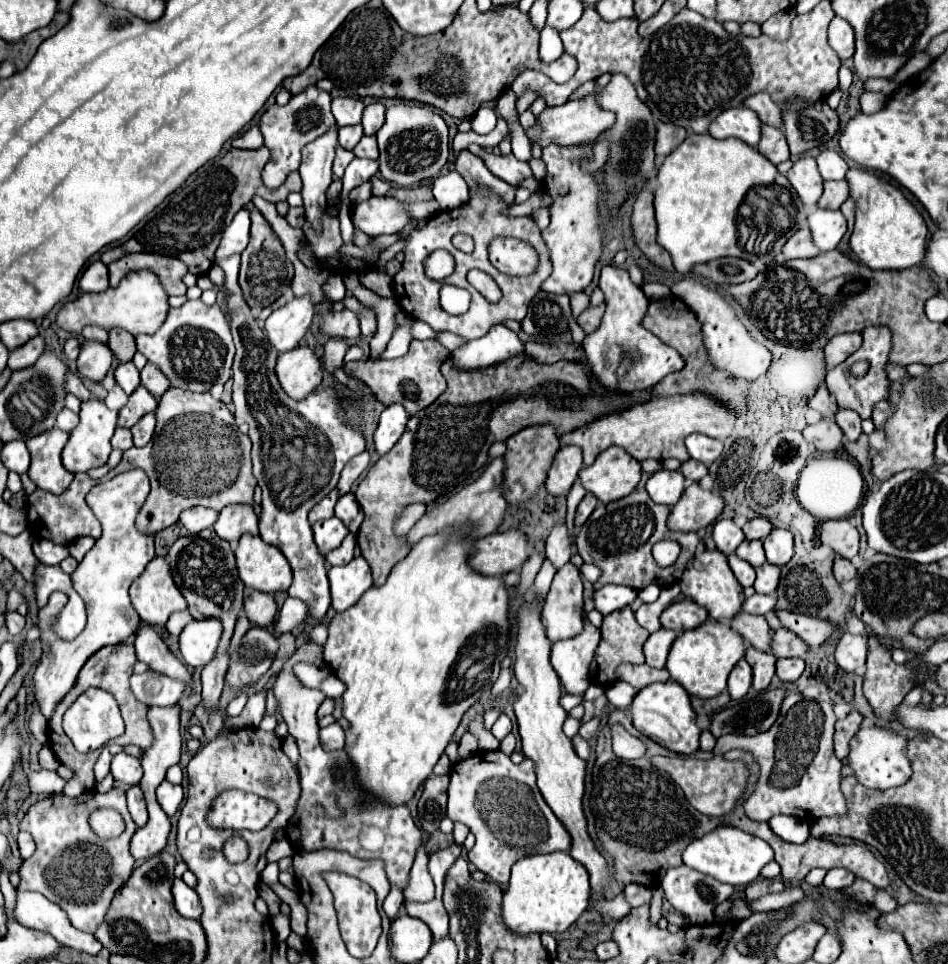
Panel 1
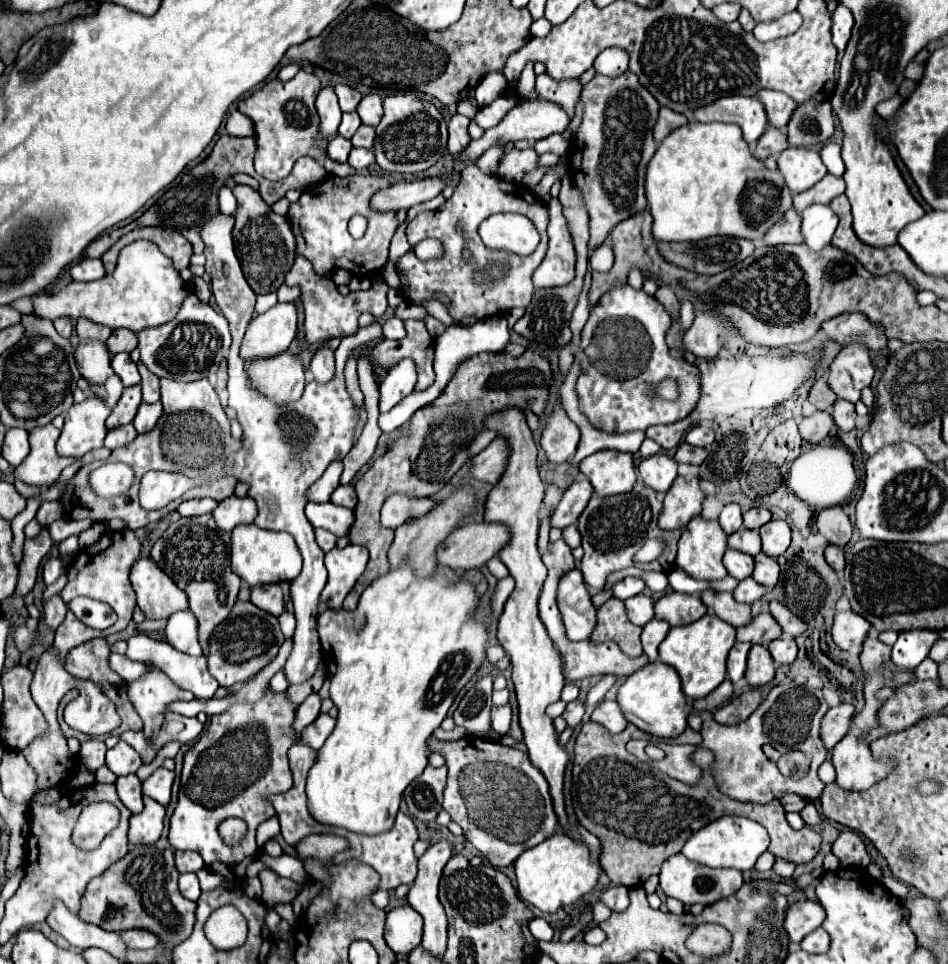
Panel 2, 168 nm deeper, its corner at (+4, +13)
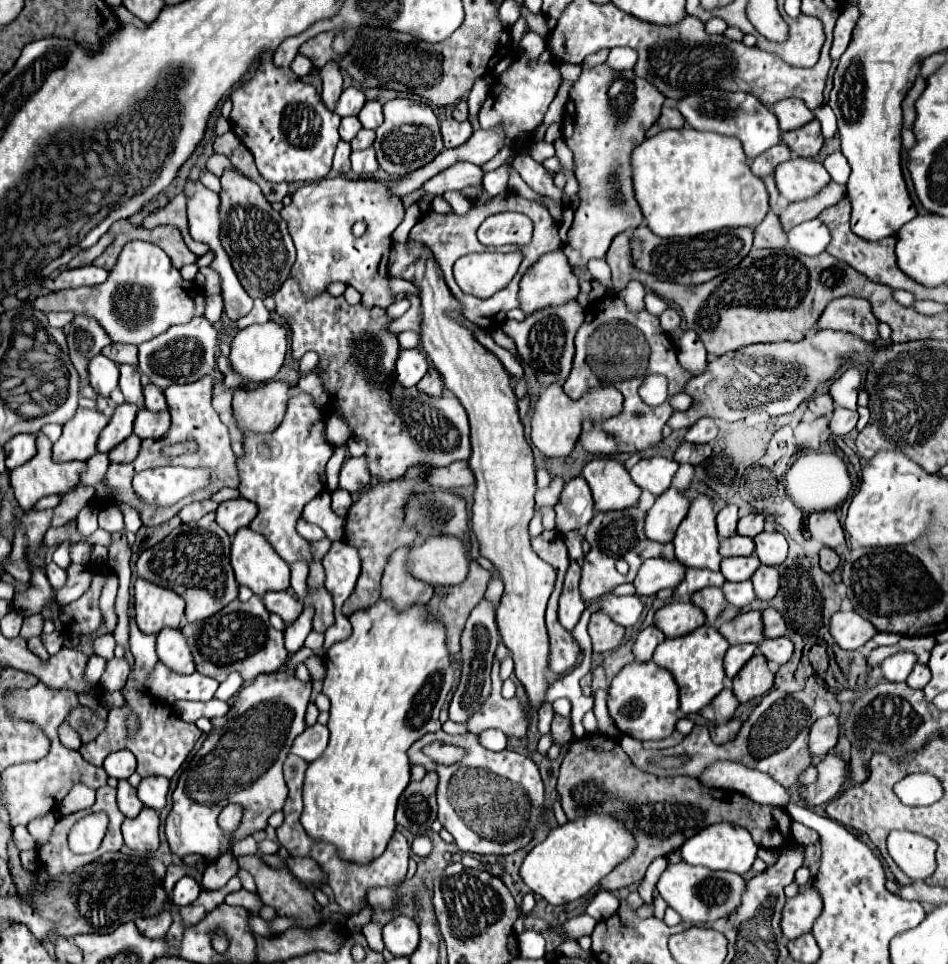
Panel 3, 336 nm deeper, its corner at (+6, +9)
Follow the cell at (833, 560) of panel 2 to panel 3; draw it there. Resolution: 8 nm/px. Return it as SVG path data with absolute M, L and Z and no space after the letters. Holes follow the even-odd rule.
M823 547L823 549L821 549L821 567L823 567L827 573L833 573L833 571L837 569L837 565L839 565L839 555L837 555L833 549Z

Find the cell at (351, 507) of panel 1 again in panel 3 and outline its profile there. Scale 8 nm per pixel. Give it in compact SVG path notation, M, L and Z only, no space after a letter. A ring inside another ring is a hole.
M343 489L333 491L333 505L331 507L333 507L333 511L337 515L345 517L347 511L349 511L349 507L351 507L351 503L353 503L353 499L351 499L351 495L347 491L343 491Z

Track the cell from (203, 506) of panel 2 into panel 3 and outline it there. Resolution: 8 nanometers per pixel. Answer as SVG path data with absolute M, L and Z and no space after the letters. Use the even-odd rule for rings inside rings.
M205 499L205 501L197 501L197 503L191 503L191 505L185 505L181 511L179 511L179 517L183 523L191 523L191 521L199 521L203 515L207 515L209 511L215 511L217 509L217 503L211 501L211 499Z

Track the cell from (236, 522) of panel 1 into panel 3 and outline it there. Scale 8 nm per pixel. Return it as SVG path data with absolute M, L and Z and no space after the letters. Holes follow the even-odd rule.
M243 497L225 501L217 509L217 523L221 529L227 531L227 535L235 535L237 529L247 527L257 515L257 505L253 501L247 501Z

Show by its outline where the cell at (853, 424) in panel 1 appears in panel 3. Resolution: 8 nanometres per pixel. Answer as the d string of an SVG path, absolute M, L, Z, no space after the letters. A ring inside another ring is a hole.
M835 407L833 411L833 417L829 421L829 429L833 435L847 435L851 429L855 429L855 423L857 423L857 411L849 411L845 407Z

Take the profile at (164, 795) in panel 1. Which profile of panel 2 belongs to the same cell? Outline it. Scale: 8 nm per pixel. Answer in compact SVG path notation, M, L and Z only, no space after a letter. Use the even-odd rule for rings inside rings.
M161 767L157 769L145 783L143 783L143 793L155 799L161 805L167 805L171 799L171 785L175 781L175 773Z

